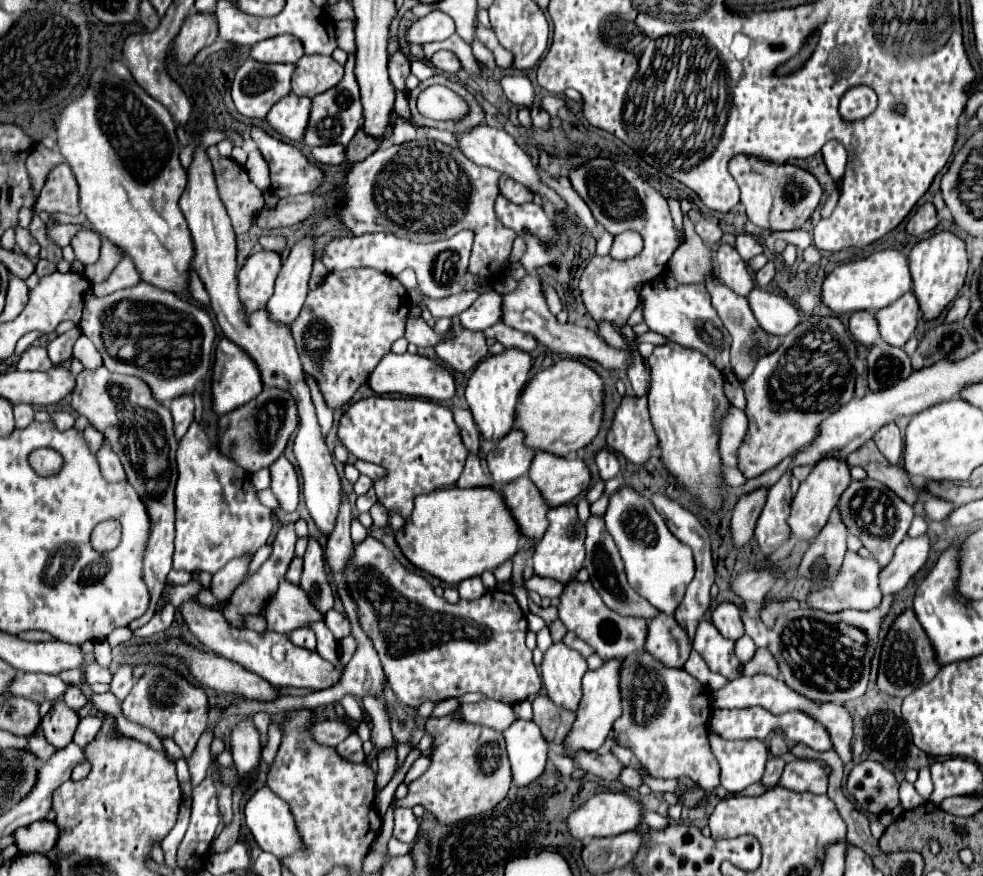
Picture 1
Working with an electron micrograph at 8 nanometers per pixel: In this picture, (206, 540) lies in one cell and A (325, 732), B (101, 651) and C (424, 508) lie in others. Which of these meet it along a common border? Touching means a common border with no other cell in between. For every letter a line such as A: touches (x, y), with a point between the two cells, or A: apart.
A: apart
B: apart
C: apart

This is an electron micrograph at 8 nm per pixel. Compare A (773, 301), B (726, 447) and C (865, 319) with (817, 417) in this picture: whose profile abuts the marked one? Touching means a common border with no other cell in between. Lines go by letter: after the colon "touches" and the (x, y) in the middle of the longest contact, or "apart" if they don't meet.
A: touches (794, 327)
B: touches (744, 437)
C: touches (852, 335)

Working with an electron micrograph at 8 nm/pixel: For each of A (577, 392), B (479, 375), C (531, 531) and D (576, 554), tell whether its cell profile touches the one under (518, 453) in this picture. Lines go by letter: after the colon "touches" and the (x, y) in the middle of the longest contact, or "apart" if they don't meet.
A: touches (525, 438)
B: touches (505, 435)
C: touches (512, 479)
D: apart

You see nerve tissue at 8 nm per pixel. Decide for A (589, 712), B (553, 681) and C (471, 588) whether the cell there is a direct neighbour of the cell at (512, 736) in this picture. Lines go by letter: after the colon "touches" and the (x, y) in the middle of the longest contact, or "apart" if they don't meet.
A: apart
B: apart
C: apart

